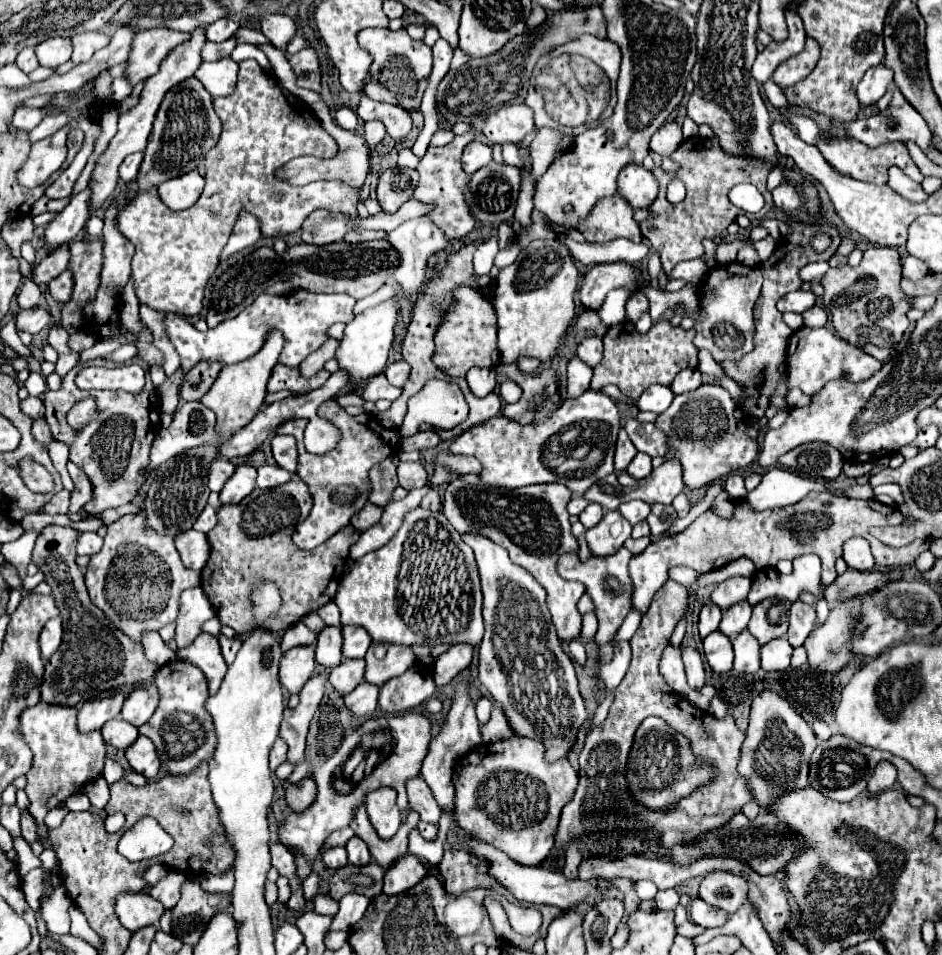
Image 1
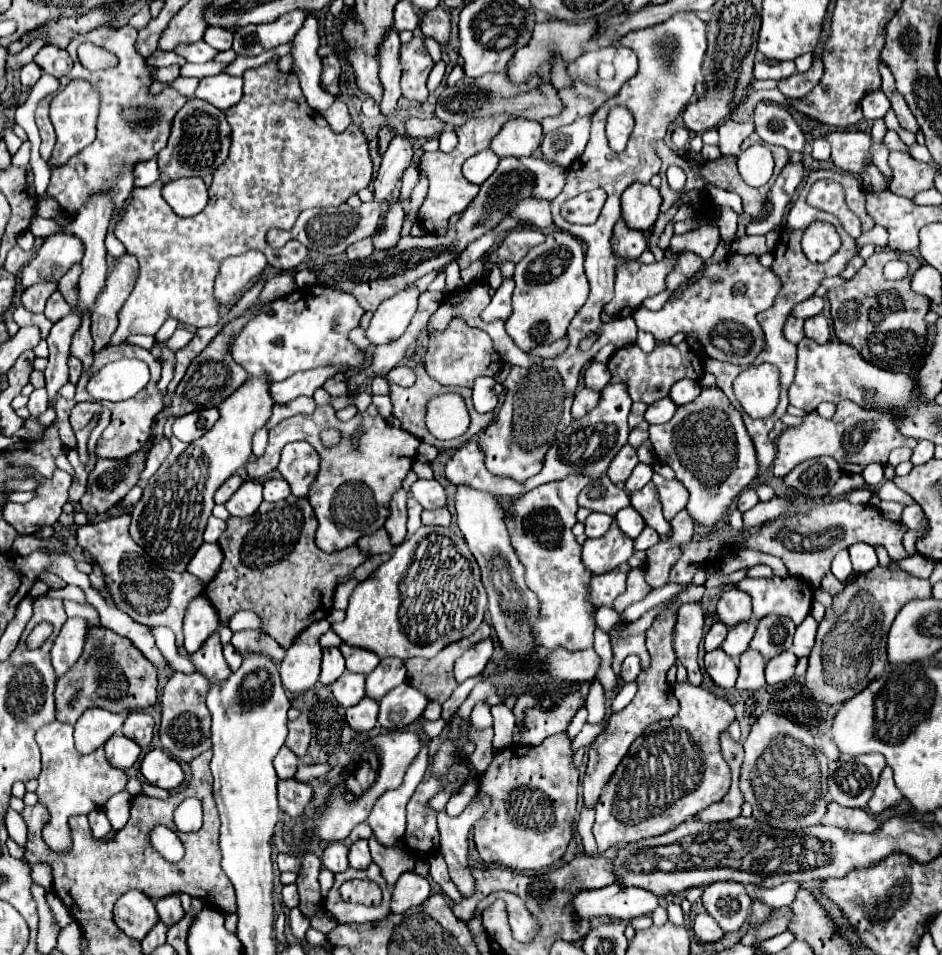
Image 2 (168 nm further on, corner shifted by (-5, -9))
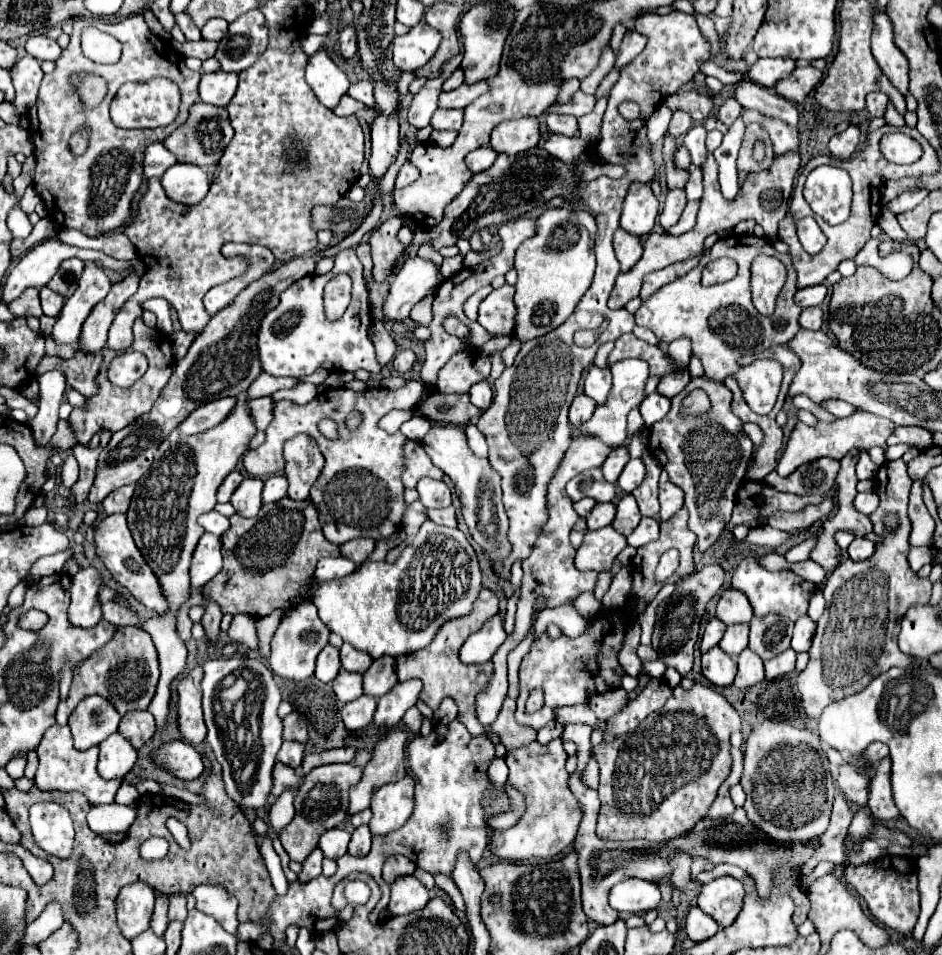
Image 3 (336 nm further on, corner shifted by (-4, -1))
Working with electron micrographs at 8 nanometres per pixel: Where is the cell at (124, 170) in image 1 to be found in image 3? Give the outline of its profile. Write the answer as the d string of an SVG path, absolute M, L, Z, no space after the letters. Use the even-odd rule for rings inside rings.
M150 144L144 152L144 176L160 178L170 166L176 164L176 158L164 148L164 144Z

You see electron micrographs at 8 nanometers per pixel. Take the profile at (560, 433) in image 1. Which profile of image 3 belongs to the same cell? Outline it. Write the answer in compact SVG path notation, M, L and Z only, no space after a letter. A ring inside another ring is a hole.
M630 358L630 360L622 360L616 362L612 368L612 376L614 376L614 384L612 390L608 394L608 400L600 406L596 406L592 418L580 426L572 426L572 438L586 434L586 436L594 436L598 440L602 440L606 446L618 446L626 440L628 432L626 432L626 416L632 408L638 408L640 402L644 400L644 384L648 380L648 366L642 360Z

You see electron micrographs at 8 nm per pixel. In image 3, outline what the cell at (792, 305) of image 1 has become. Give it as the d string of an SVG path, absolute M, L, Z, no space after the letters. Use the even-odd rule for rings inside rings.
M818 284L818 286L810 286L810 288L802 288L796 292L794 300L800 308L810 308L810 306L818 306L822 304L822 300L826 298L826 286Z

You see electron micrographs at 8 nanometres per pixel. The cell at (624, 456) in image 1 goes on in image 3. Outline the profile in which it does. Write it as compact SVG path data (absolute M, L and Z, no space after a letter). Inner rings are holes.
M616 446L610 454L608 454L608 458L606 458L606 462L602 464L602 472L604 472L604 478L608 480L608 482L616 482L618 480L618 476L622 474L622 470L624 470L624 466L626 466L626 462L630 460L630 454L628 454L628 448L626 446Z

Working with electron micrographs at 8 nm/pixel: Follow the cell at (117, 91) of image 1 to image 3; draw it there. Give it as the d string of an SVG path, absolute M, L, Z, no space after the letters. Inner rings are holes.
M176 14L176 24L180 26L180 30L184 32L184 36L186 36L186 40L190 40L190 42L198 42L198 40L202 40L202 34L200 34L200 30L190 22L190 18L186 18L186 14Z

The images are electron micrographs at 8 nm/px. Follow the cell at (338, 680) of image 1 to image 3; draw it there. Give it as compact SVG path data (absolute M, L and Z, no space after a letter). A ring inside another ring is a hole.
M340 670L334 678L334 694L340 702L350 702L354 698L360 698L364 694L362 690L362 674L350 674L346 670Z

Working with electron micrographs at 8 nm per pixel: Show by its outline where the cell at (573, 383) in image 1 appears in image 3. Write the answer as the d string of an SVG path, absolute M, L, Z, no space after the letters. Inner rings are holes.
M578 394L578 396L574 398L572 406L570 406L570 422L572 422L574 426L586 422L586 420L592 416L594 408L596 408L596 402L594 402L590 396Z

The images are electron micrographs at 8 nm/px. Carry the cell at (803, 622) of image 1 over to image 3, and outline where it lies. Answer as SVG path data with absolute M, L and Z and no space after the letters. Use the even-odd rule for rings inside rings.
M802 616L796 620L794 636L792 636L792 648L796 652L808 652L812 644L812 636L816 630L816 622L810 616Z

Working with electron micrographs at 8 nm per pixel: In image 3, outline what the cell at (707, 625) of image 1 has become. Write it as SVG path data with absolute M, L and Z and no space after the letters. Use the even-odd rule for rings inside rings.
M712 618L712 620L708 622L708 626L706 626L706 630L704 630L700 650L702 650L702 652L706 652L706 650L714 648L714 646L722 640L724 630L726 630L726 624L724 624L722 620L718 620L718 618Z

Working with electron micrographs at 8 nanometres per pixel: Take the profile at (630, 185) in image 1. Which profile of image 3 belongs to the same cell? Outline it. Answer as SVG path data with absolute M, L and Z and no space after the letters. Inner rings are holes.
M632 182L624 198L620 226L634 236L648 236L658 214L658 200L650 184Z

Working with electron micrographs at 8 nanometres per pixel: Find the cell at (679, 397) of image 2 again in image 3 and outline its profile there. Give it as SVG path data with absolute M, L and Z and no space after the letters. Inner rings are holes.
M682 370L682 372L676 372L676 374L668 374L660 380L658 384L658 392L666 398L674 398L676 394L680 394L688 384L690 384L692 376L688 370Z

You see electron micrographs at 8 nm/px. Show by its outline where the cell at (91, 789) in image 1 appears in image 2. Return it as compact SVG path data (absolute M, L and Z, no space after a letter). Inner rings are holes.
M119 792L119 794L111 796L111 800L107 800L105 814L111 820L113 828L121 830L127 824L129 808L131 808L131 794L129 792Z

